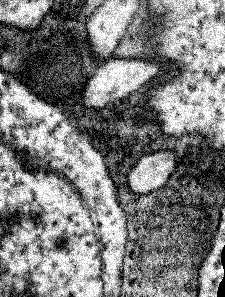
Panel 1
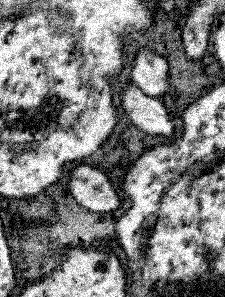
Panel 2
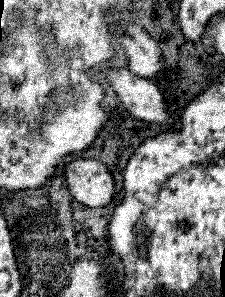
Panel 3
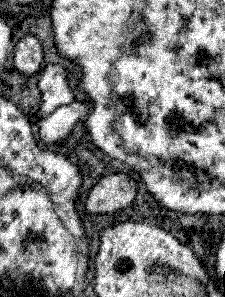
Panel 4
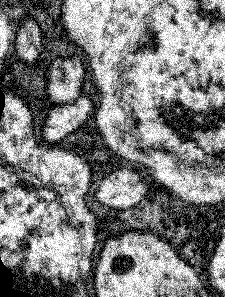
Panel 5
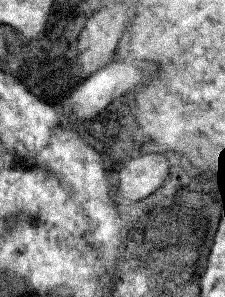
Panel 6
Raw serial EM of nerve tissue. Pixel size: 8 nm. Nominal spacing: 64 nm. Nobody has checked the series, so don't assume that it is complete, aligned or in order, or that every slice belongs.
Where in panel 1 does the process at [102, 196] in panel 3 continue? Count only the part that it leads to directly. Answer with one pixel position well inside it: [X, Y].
[150, 173]

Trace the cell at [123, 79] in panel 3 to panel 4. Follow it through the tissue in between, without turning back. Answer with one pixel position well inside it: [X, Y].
[55, 128]

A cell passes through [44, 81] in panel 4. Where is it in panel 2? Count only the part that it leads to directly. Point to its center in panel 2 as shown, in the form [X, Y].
[148, 71]

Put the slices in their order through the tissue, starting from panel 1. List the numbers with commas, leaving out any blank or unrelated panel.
1, 6, 3, 2, 5, 4

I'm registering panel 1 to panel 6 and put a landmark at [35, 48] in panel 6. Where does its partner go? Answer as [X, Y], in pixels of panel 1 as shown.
[35, 48]

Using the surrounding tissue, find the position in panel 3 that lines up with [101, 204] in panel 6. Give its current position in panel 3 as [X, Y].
[121, 204]

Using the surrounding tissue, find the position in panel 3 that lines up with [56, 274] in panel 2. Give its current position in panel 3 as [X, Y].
[54, 270]

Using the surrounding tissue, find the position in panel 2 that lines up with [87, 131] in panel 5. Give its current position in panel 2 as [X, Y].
[134, 134]

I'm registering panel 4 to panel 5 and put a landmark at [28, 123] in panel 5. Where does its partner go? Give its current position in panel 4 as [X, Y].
[30, 121]

